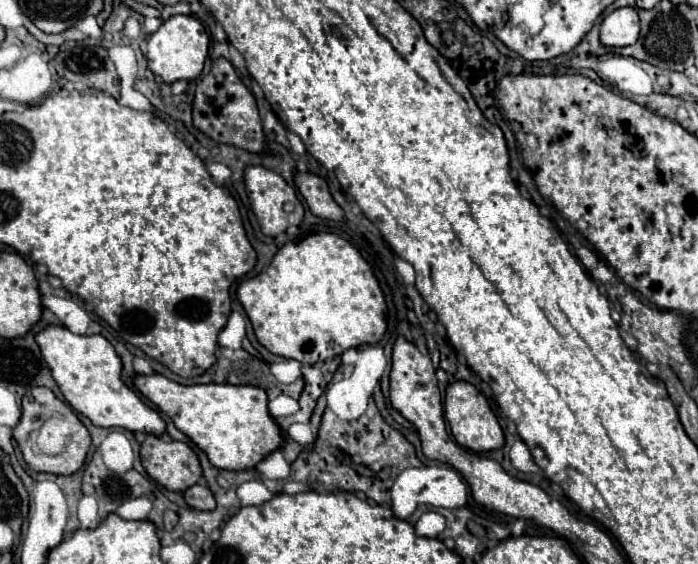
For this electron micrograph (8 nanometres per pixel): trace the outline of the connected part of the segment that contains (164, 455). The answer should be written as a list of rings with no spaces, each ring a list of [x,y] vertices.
[[[153,434],[141,444],[141,462],[147,474],[167,490],[185,492],[203,476],[197,454],[185,444]]]

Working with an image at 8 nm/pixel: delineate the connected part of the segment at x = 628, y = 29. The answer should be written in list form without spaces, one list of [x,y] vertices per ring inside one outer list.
[[[625,6],[607,14],[601,22],[601,42],[605,46],[631,46],[639,38],[639,16]]]

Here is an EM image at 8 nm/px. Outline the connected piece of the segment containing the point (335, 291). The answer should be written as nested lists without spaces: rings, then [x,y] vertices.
[[[333,232],[311,234],[301,242],[285,244],[265,272],[251,280],[243,280],[237,288],[237,298],[243,304],[257,340],[273,354],[293,358],[301,364],[317,364],[341,356],[349,348],[375,344],[387,330],[385,298],[381,286],[359,250],[345,238]]]

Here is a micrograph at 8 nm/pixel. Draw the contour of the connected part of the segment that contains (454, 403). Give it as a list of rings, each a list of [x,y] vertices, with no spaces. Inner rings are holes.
[[[453,382],[447,386],[445,390],[445,418],[449,422],[449,428],[451,428],[451,434],[455,438],[455,442],[459,446],[463,446],[465,450],[471,450],[471,452],[489,452],[489,450],[497,450],[505,444],[505,438],[503,438],[503,430],[487,402],[487,398],[469,382]]]

